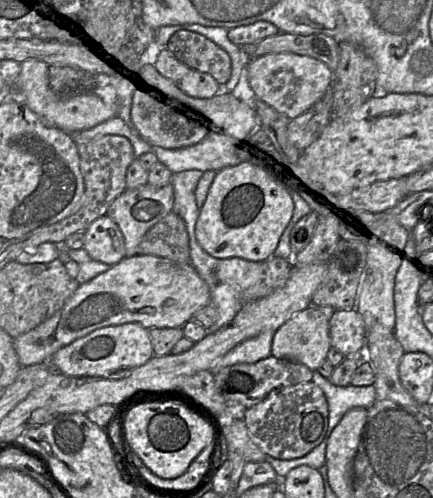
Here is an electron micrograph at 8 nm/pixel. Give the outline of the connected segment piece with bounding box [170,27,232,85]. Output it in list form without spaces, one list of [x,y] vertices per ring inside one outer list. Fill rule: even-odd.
[[[187,27],[176,31],[170,38],[170,45],[193,68],[210,73],[220,85],[230,78],[230,55],[198,29]]]

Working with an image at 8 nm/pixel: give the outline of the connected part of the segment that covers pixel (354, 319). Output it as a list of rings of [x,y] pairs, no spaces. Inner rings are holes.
[[[356,310],[334,311],[329,318],[331,348],[340,352],[344,358],[362,358],[365,353],[366,330],[364,322]]]

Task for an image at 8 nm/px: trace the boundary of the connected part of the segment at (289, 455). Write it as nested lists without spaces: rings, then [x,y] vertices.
[[[306,382],[274,390],[263,401],[246,410],[244,422],[254,444],[267,456],[291,460],[305,456],[323,441],[328,428],[328,418],[328,403],[323,391],[313,382]]]

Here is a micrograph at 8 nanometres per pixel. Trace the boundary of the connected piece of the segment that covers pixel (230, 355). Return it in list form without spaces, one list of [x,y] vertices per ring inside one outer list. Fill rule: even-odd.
[[[264,332],[247,339],[222,357],[216,359],[209,371],[214,375],[220,369],[239,363],[255,363],[271,356],[272,340],[275,332]]]

